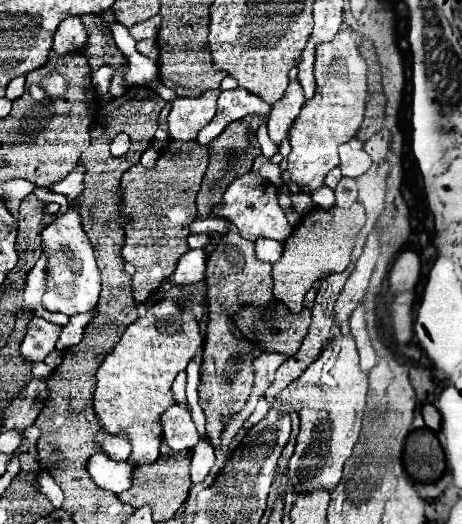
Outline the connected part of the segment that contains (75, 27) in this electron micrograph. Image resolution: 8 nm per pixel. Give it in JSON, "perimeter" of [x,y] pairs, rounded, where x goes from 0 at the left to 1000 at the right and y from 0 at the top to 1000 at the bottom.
{"perimeter":[[[147,34],[130,46],[117,69],[117,99],[121,103],[152,103],[152,99],[177,99],[190,80],[190,61],[173,34]]]}

